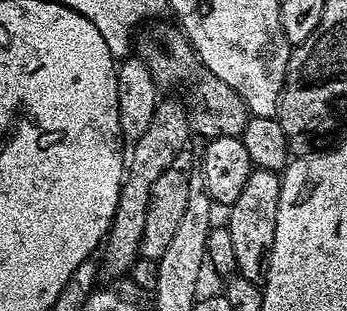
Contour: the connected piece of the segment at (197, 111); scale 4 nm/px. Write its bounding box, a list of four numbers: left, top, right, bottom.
[135,20,251,140]

